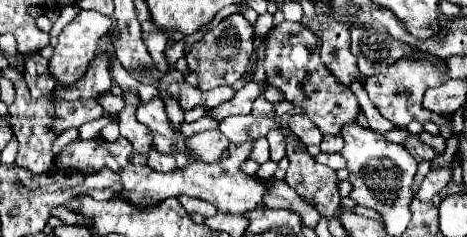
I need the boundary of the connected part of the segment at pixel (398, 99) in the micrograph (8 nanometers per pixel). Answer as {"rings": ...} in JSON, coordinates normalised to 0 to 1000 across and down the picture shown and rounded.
{"rings":[[[859,241],[859,257],[846,257],[846,274],[829,291],[829,308],[807,316],[807,325],[790,325],[782,342],[782,384],[790,392],[790,418],[812,460],[812,477],[854,544],[867,544],[880,511],[897,511],[897,519],[927,511],[931,527],[961,527],[966,519],[961,485],[919,477],[914,460],[901,460],[901,426],[906,426],[910,384],[919,367],[944,359],[949,342],[953,342],[953,316],[927,257]]]}

